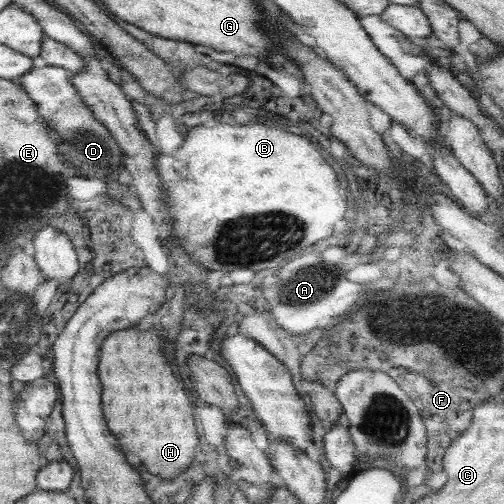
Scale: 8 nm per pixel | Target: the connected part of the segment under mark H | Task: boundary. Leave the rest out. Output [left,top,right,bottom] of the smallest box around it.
[96,327,198,480]

